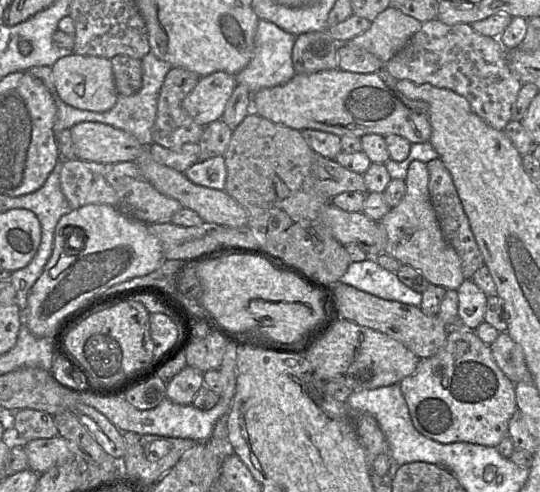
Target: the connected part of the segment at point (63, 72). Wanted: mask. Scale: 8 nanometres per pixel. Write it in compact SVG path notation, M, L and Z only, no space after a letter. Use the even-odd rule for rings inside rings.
M71 54L58 59L51 69L56 93L66 104L76 109L99 113L110 110L116 104L118 93L110 59Z

